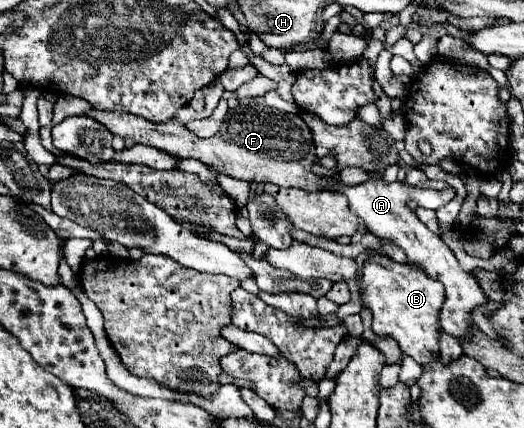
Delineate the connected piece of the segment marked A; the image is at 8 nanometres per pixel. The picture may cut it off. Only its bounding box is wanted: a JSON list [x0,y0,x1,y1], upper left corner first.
[338,179,488,341]

